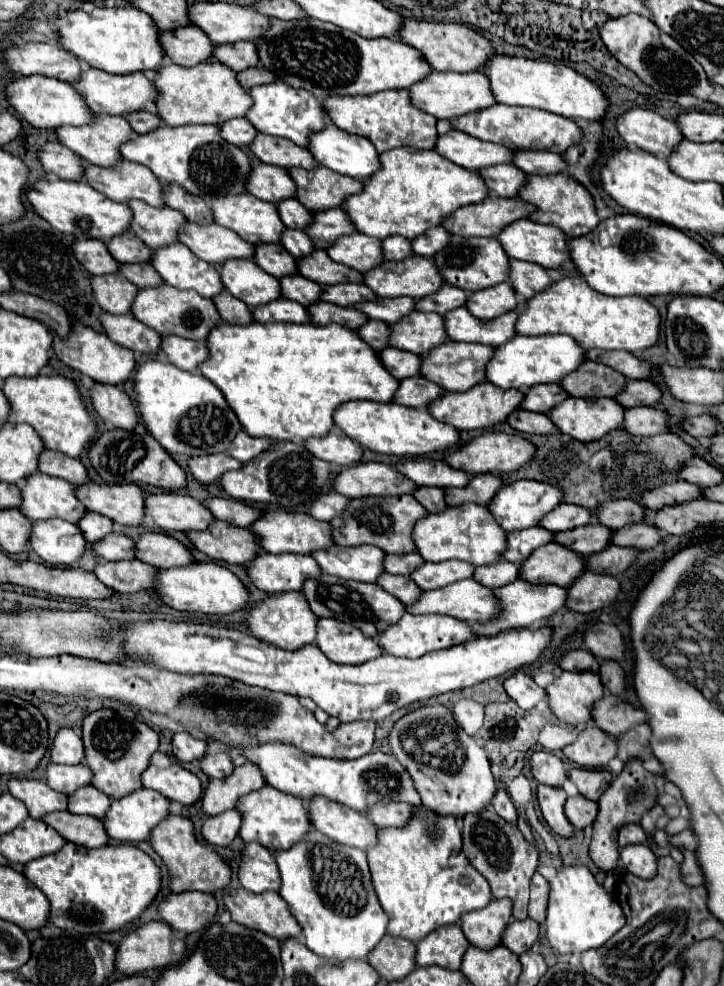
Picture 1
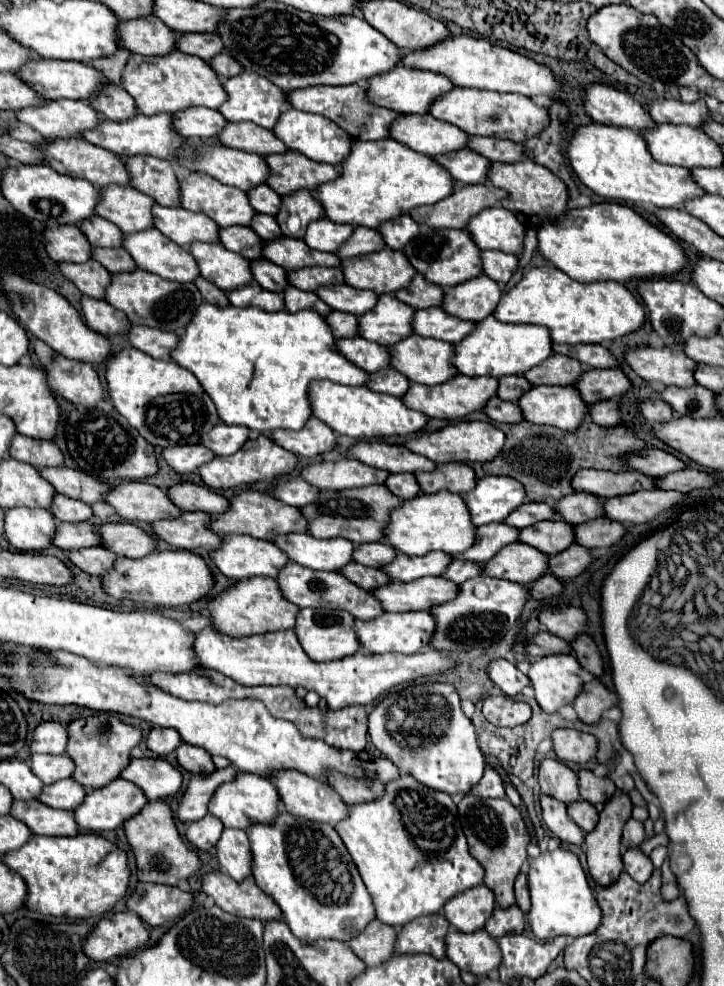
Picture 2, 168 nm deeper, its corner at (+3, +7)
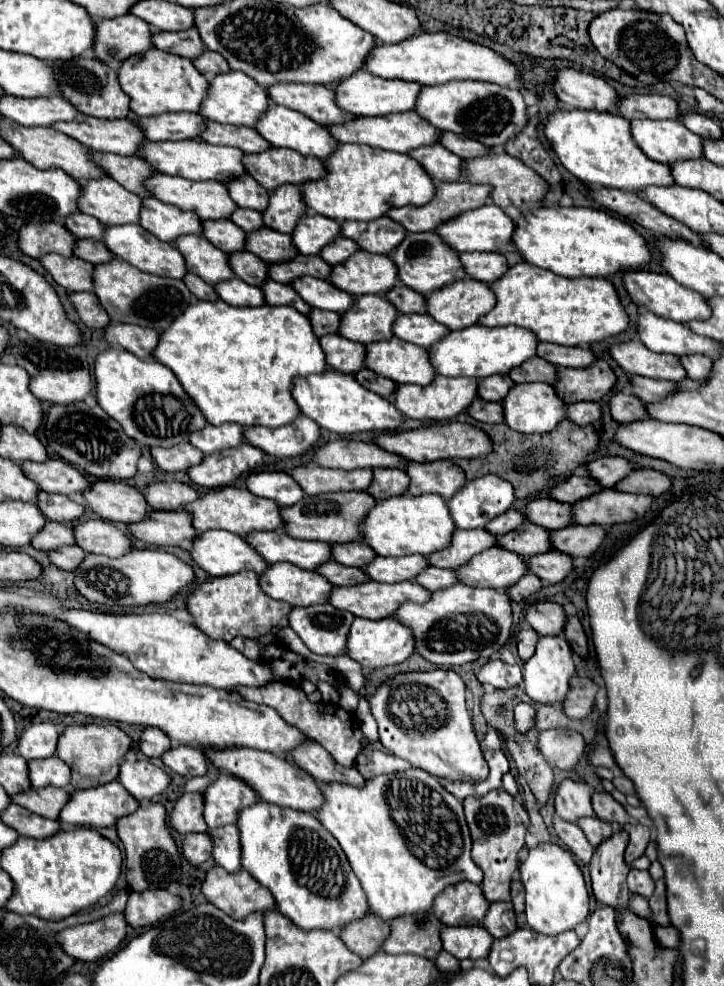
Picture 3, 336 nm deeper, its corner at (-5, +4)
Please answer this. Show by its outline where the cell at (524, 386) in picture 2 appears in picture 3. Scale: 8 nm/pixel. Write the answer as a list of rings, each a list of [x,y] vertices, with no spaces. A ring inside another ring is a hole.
[[[492,375],[478,383],[478,397],[484,401],[502,401],[514,381],[508,375]]]

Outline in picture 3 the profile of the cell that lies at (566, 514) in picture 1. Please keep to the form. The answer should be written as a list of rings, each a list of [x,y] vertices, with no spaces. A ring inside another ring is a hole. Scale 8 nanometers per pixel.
[[[508,509],[508,513],[502,513],[500,517],[494,517],[488,525],[484,525],[488,531],[496,533],[496,535],[502,535],[502,533],[508,533],[512,529],[516,529],[518,525],[522,525],[526,521],[526,517],[520,513],[520,511],[514,511],[514,509]]]

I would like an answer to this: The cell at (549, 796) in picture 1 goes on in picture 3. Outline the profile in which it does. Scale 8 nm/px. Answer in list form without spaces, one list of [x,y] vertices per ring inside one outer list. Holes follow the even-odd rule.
[[[556,817],[554,819],[554,831],[562,839],[562,843],[568,847],[568,851],[572,851],[582,863],[586,863],[586,865],[590,863],[594,849],[576,823],[568,823],[568,821],[562,821],[560,817]]]

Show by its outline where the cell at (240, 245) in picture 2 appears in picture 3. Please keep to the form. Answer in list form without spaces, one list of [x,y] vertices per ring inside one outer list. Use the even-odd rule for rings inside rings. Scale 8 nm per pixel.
[[[220,219],[220,221],[202,221],[202,237],[208,239],[212,245],[216,245],[224,253],[234,253],[244,249],[244,239],[246,233],[236,227],[230,219]]]

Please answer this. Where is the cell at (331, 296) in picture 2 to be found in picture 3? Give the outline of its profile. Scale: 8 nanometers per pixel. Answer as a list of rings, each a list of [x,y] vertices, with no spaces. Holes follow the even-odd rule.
[[[298,277],[292,281],[292,289],[316,309],[326,309],[334,313],[344,313],[352,305],[352,295],[336,289],[332,283],[314,277]]]

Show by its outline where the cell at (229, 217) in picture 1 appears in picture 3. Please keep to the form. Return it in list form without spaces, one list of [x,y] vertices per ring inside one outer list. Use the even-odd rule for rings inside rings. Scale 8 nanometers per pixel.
[[[152,175],[144,181],[152,197],[172,203],[182,211],[194,211],[200,219],[226,219],[236,209],[226,185],[216,181],[188,181],[184,177]]]

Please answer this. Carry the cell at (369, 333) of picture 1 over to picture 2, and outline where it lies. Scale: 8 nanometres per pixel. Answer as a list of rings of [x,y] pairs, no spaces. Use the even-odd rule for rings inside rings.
[[[332,312],[326,316],[336,338],[356,338],[358,336],[358,316],[346,312]]]

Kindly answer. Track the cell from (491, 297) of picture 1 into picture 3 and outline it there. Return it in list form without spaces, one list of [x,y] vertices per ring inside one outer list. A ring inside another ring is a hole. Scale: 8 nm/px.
[[[476,279],[454,281],[452,285],[446,285],[446,287],[438,289],[436,293],[428,295],[428,315],[434,317],[438,323],[446,325],[452,331],[476,325],[478,317],[486,315],[488,309],[492,309],[494,305],[496,305],[496,297],[492,295],[492,291],[484,283],[480,283]]]

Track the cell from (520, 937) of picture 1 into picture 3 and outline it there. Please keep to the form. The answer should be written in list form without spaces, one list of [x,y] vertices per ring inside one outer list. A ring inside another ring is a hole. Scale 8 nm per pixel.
[[[490,903],[488,913],[484,915],[484,927],[494,937],[506,937],[516,929],[516,913],[512,903]]]

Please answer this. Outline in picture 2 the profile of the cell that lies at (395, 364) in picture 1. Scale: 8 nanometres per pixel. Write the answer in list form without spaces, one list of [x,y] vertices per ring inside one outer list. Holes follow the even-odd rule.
[[[342,338],[336,342],[338,350],[356,366],[360,366],[366,372],[378,372],[382,368],[390,366],[392,354],[390,348],[380,346],[376,342],[368,342],[364,338]]]

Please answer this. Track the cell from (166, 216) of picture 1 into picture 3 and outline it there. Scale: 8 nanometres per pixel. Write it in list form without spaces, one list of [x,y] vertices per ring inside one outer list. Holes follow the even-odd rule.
[[[110,177],[88,179],[86,183],[80,183],[80,189],[78,209],[82,213],[98,217],[104,225],[138,223],[140,197],[126,191]]]

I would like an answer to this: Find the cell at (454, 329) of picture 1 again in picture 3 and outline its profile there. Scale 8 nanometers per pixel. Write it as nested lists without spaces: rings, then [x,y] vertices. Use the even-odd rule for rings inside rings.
[[[396,315],[396,321],[392,323],[392,333],[394,337],[420,345],[420,347],[430,347],[436,341],[440,341],[446,333],[450,333],[444,325],[440,325],[438,321],[434,321],[432,317],[424,315]]]

